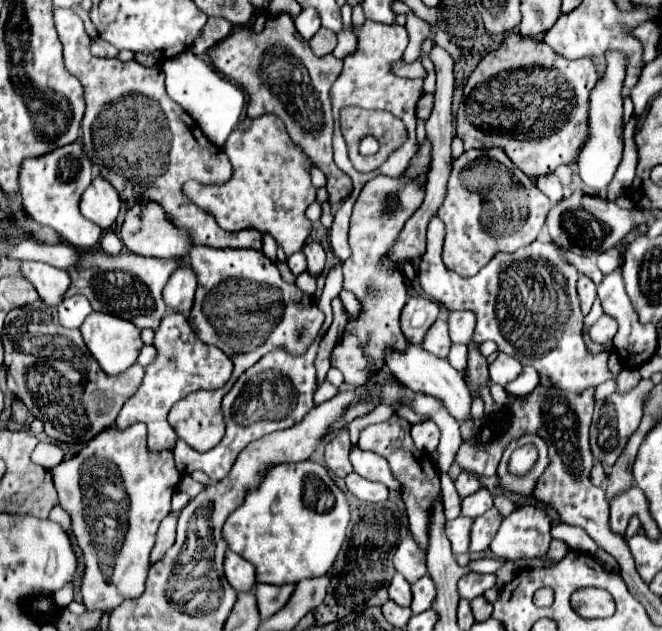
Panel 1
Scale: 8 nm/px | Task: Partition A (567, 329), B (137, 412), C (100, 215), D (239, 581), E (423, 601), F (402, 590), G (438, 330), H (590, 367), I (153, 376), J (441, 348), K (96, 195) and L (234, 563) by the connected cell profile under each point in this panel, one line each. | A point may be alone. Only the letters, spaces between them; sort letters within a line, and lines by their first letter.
A H
B I
C K
D L
E
F
G J

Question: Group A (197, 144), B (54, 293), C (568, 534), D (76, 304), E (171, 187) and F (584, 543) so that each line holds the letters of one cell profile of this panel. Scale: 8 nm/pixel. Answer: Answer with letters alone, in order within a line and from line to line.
A E
B
C F
D

